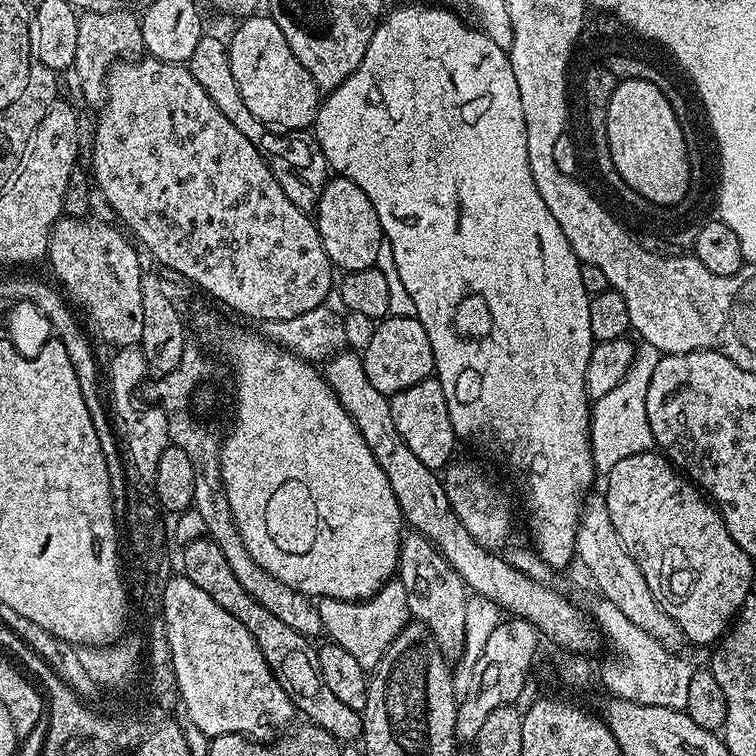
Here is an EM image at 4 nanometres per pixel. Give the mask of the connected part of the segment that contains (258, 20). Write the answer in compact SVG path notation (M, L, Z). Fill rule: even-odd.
M253 14L241 19L237 24L240 25L237 26L232 40L227 41L228 57L234 82L238 82L238 94L242 94L242 102L246 102L250 114L254 114L254 118L258 118L263 124L276 130L284 130L280 128L311 129L316 122L316 111L320 108L322 92L317 88L306 66L302 66L302 62L294 58L294 50L290 50L290 42L286 42L282 30L278 30L278 22L274 22L267 14Z

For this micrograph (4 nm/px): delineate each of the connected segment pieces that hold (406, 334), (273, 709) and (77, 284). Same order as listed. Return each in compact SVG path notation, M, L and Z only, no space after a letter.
M385 316L377 323L374 335L370 338L370 346L362 350L362 359L366 378L370 378L374 390L389 398L418 382L429 379L436 367L430 338L426 338L426 330L416 317Z
M174 574L166 582L162 593L163 604L162 619L177 674L179 703L189 716L189 721L194 722L202 734L209 738L238 734L257 742L272 742L285 735L293 727L292 719L297 719L298 713L286 690L278 686L278 678L274 678L270 666L266 666L266 658L262 658L262 650L258 650L258 642L254 642L250 630L246 630L246 626L242 626L234 614L226 614L226 610L222 610L222 606L218 606L218 602L214 602L206 590L194 586L194 582L183 574Z
M64 216L57 220L48 239L46 260L47 263L52 263L52 272L60 279L59 287L73 301L76 299L84 307L84 312L92 319L97 334L106 343L112 344L113 349L131 348L139 345L142 338L142 267L140 268L140 256L136 253L137 245L115 223L112 225L104 220L92 219Z

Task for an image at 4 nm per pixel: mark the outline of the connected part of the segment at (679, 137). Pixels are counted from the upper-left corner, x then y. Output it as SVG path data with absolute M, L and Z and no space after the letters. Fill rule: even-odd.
M644 80L619 81L605 126L610 158L626 186L652 204L669 206L683 199L688 188L688 151L678 118L658 86Z

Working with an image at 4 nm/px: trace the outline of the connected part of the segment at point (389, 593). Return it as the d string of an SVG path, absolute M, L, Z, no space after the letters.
M398 578L383 584L369 600L339 600L338 598L319 597L315 601L320 619L320 627L327 639L340 644L342 650L351 654L365 670L371 670L382 662L386 650L398 638L400 631L410 622L406 586Z

